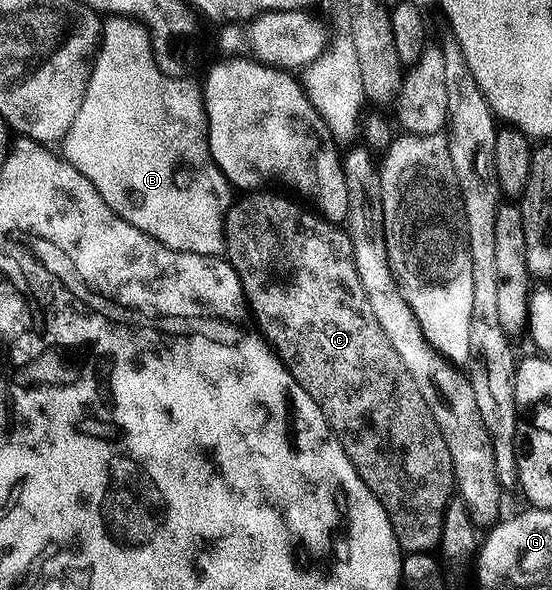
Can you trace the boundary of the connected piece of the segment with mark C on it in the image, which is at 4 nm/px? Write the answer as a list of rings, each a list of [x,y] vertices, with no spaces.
[[[258,189],[253,193],[243,194],[242,199],[235,198],[230,204],[230,210],[226,212],[226,250],[225,258],[229,259],[232,269],[236,269],[236,273],[240,277],[240,283],[246,293],[246,301],[252,312],[253,318],[256,320],[258,329],[265,335],[267,342],[278,356],[282,358],[282,364],[285,365],[292,373],[292,377],[304,389],[304,393],[308,393],[316,401],[316,405],[320,405],[320,409],[324,413],[324,417],[328,421],[330,428],[334,430],[334,435],[340,441],[340,445],[344,449],[344,453],[348,453],[348,461],[352,461],[352,465],[356,469],[356,473],[360,473],[360,481],[364,481],[364,485],[368,485],[368,489],[372,489],[372,493],[380,501],[380,505],[384,505],[384,513],[388,513],[388,521],[392,521],[392,533],[396,537],[396,541],[402,546],[403,552],[409,553],[412,551],[429,551],[433,552],[435,548],[442,542],[442,530],[444,529],[444,513],[446,507],[450,504],[450,500],[455,498],[456,484],[454,481],[454,470],[452,469],[452,453],[448,453],[448,445],[444,441],[444,437],[440,433],[440,429],[436,425],[436,421],[432,417],[432,413],[428,409],[428,405],[424,401],[424,397],[420,393],[420,389],[416,389],[416,381],[412,381],[412,377],[408,373],[408,369],[404,369],[404,365],[400,361],[400,357],[396,357],[396,349],[392,349],[392,341],[388,341],[388,337],[384,337],[384,329],[380,329],[380,321],[376,321],[376,313],[372,313],[372,305],[368,305],[368,293],[364,293],[364,285],[360,285],[360,273],[356,273],[356,265],[354,264],[354,250],[352,249],[352,241],[349,234],[341,226],[329,223],[328,220],[322,218],[321,215],[313,210],[307,209],[301,202],[295,201],[293,198],[287,197],[285,194],[273,195],[273,190]]]

